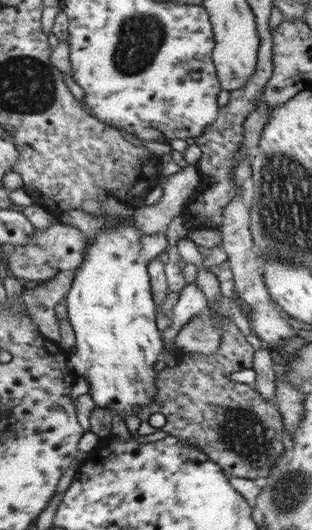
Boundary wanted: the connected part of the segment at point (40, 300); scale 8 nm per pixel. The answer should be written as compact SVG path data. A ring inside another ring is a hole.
M76 269L58 272L56 276L44 282L31 284L24 288L21 299L26 304L36 329L48 340L60 344L62 335L59 331L59 322L54 307L66 301L65 297L72 285Z

